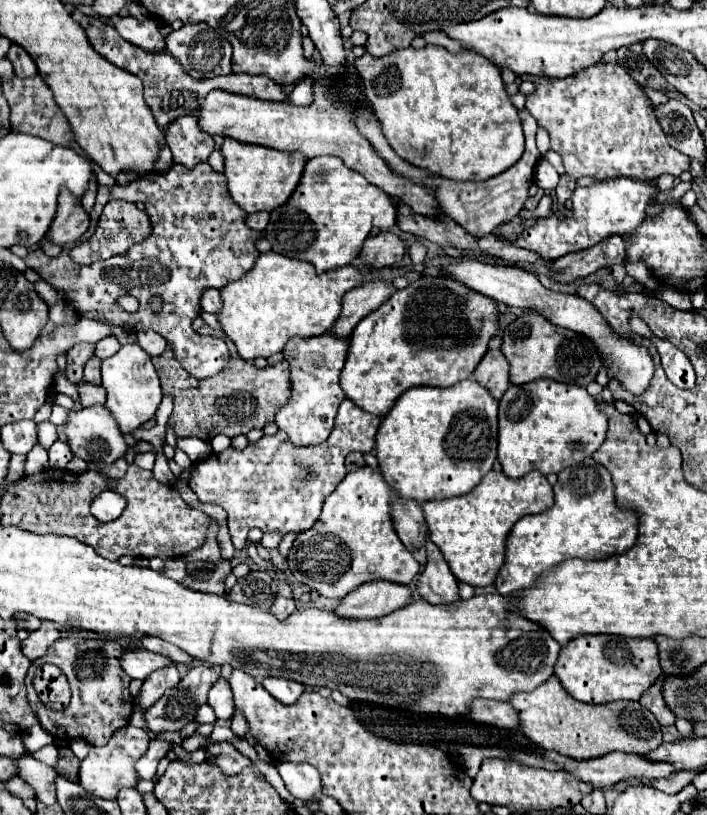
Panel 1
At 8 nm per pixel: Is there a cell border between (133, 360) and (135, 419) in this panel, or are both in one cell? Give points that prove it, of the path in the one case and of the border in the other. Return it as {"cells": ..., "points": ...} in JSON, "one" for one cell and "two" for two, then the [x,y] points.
{"cells":"one","points":[[118,378]]}

